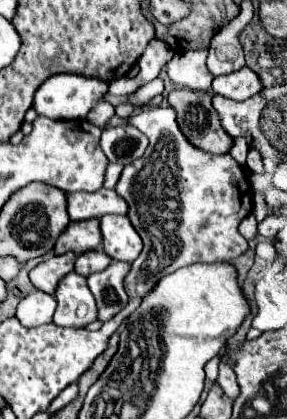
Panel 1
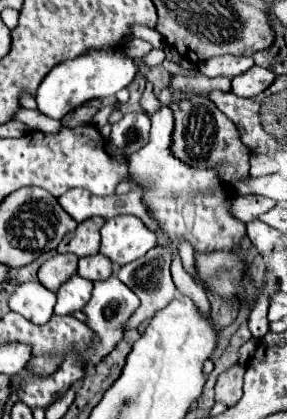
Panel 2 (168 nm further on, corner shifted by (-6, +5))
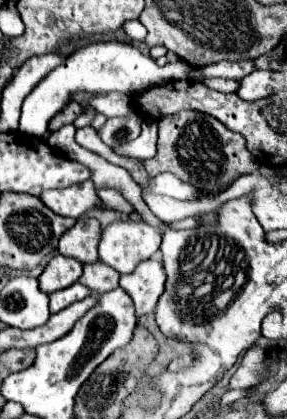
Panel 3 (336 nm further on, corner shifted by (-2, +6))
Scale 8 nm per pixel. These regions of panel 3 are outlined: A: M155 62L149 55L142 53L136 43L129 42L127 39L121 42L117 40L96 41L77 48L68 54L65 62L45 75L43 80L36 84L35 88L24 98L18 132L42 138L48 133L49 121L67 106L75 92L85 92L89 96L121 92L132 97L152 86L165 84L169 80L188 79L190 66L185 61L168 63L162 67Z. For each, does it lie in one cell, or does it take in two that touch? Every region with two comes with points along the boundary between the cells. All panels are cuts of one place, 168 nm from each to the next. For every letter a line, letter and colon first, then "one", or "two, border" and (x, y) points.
A: one

